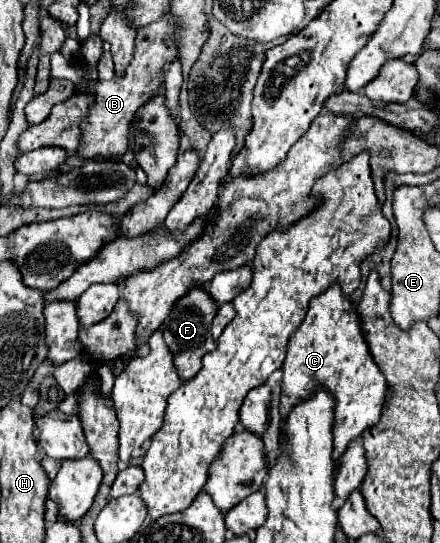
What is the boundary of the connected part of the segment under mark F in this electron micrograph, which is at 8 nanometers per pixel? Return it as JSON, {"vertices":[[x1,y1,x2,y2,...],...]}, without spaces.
{"vertices":[[192,288,186,296,182,296,182,300,178,300,174,304,166,322,160,326,160,330,164,334,164,342,174,356,174,366,182,380,194,378,202,368,202,356,216,348,216,342,210,334,210,326,216,316,216,310,218,310,218,306,214,306,208,292,204,292,202,288]]}

